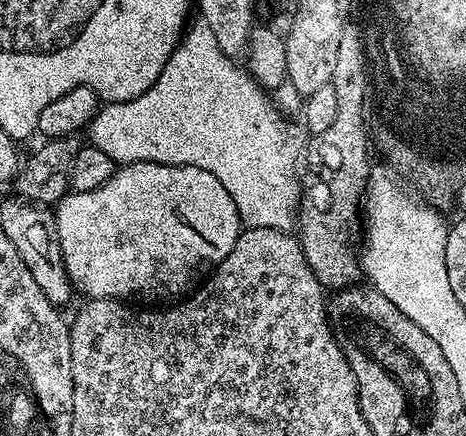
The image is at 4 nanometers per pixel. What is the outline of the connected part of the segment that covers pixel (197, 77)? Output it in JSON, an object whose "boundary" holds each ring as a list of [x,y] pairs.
{"boundary":[[[195,19],[185,29],[178,48],[170,55],[164,70],[160,70],[160,78],[156,78],[151,88],[131,100],[115,104],[106,102],[99,107],[88,125],[89,143],[104,150],[118,166],[156,162],[208,170],[208,174],[216,174],[224,190],[232,194],[232,202],[236,202],[236,210],[245,227],[279,228],[282,232],[290,232],[300,211],[298,155],[305,150],[308,136],[297,123],[294,125],[290,121],[293,119],[279,111],[271,97],[270,100],[266,97],[269,95],[245,67],[237,68],[234,64],[237,63],[220,50],[208,22]]]}

